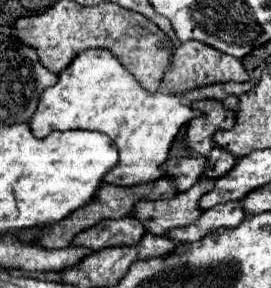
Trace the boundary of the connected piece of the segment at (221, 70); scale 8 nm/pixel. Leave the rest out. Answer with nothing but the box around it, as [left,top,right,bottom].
[164,41,248,93]

